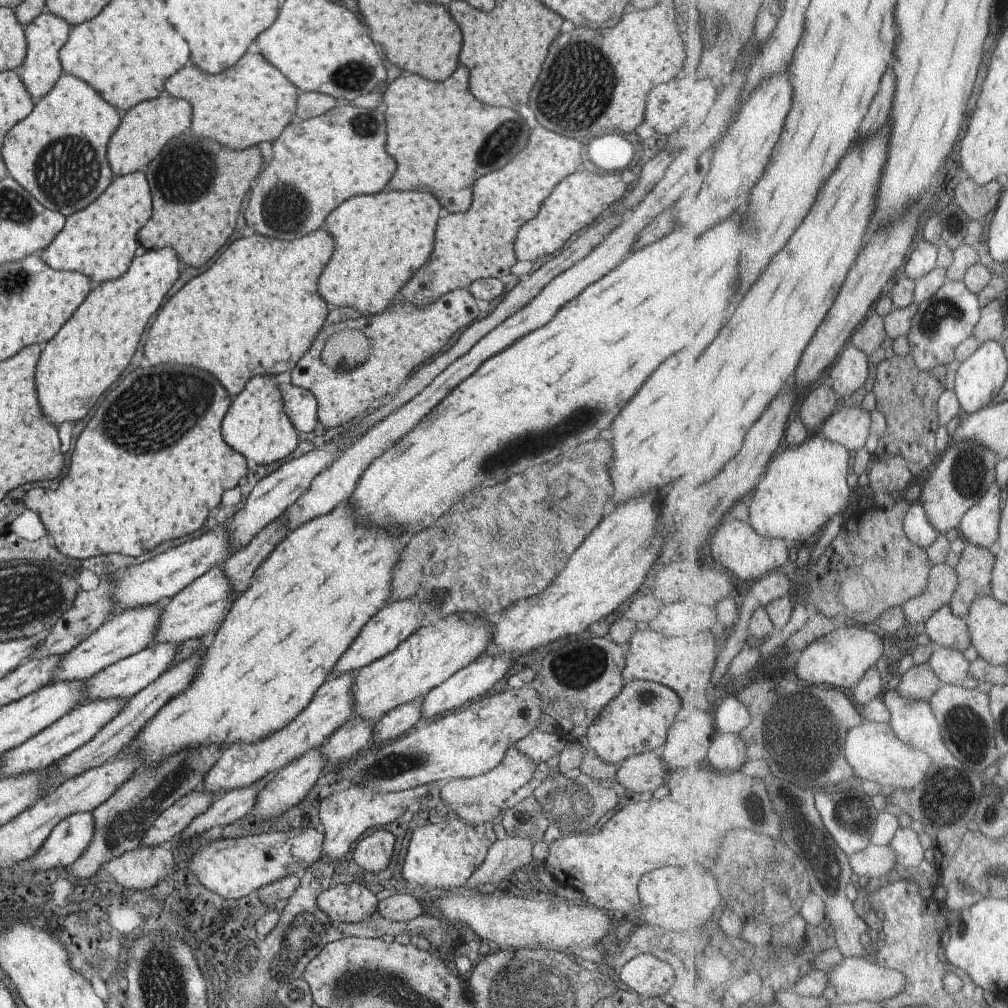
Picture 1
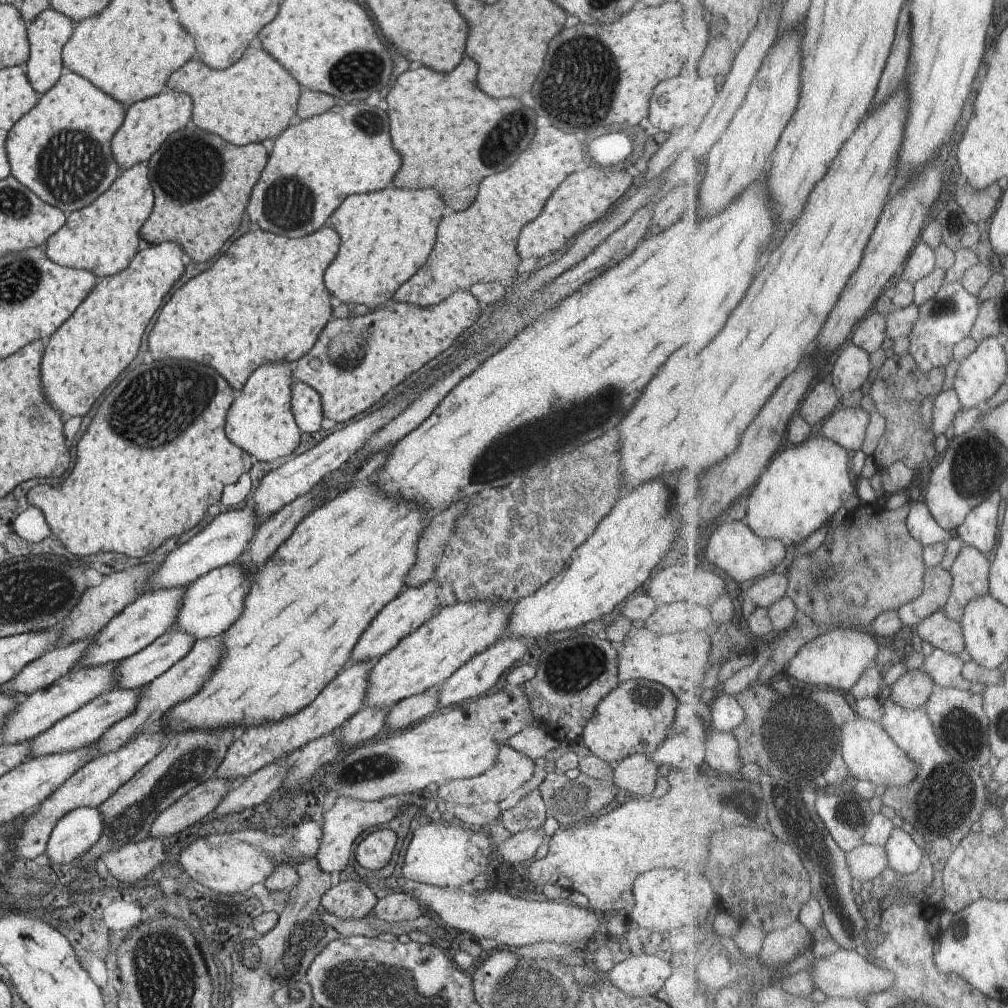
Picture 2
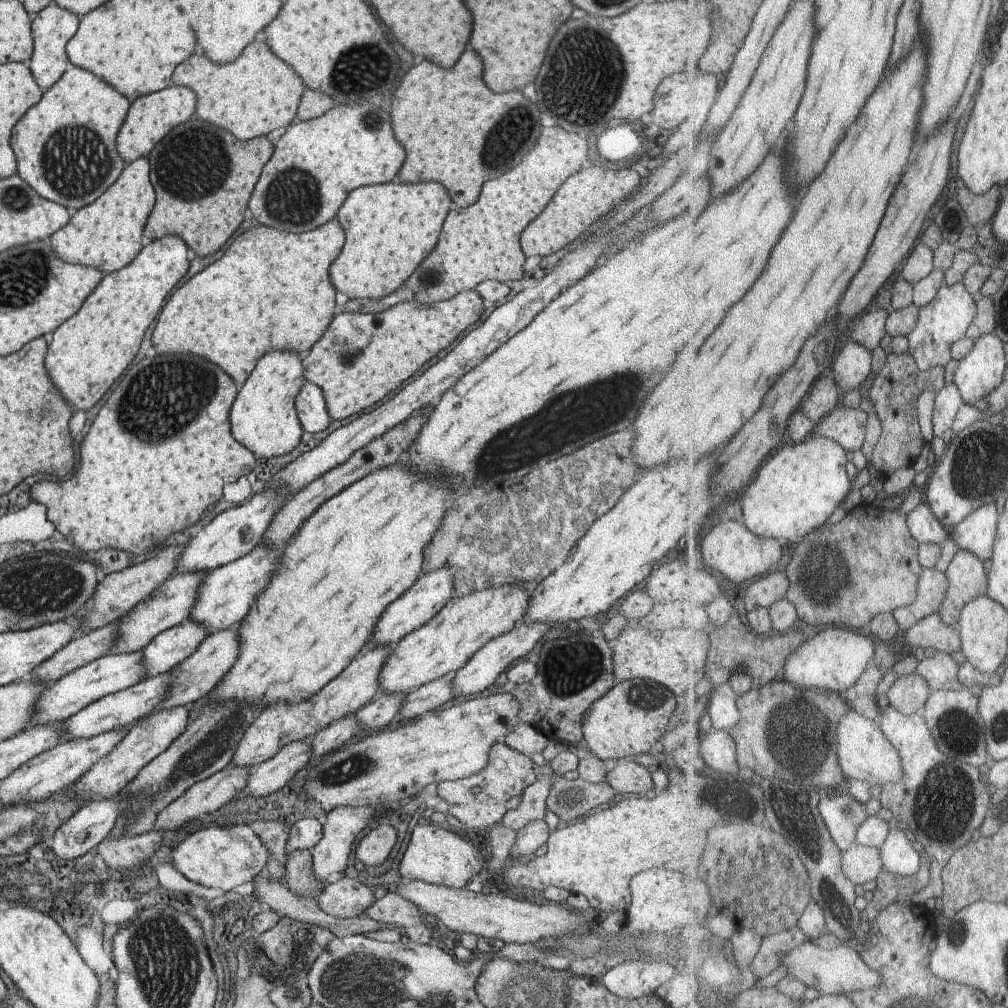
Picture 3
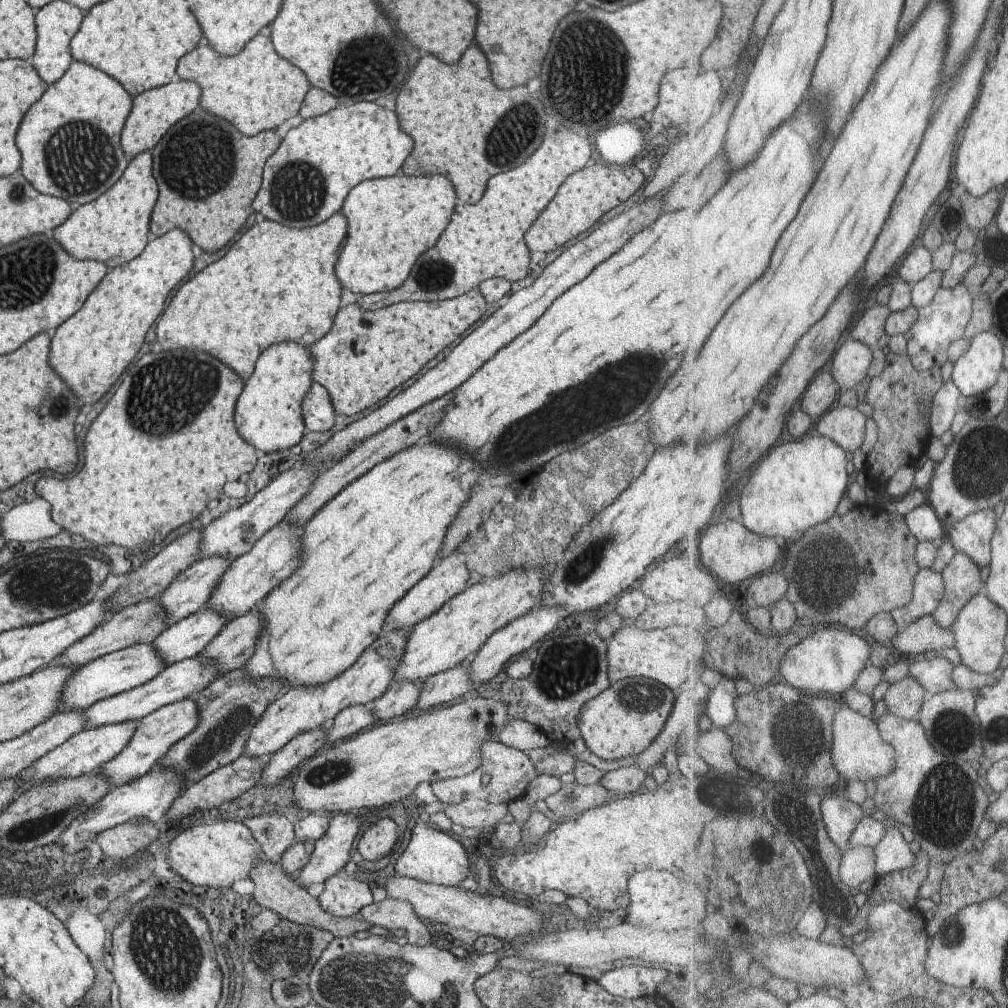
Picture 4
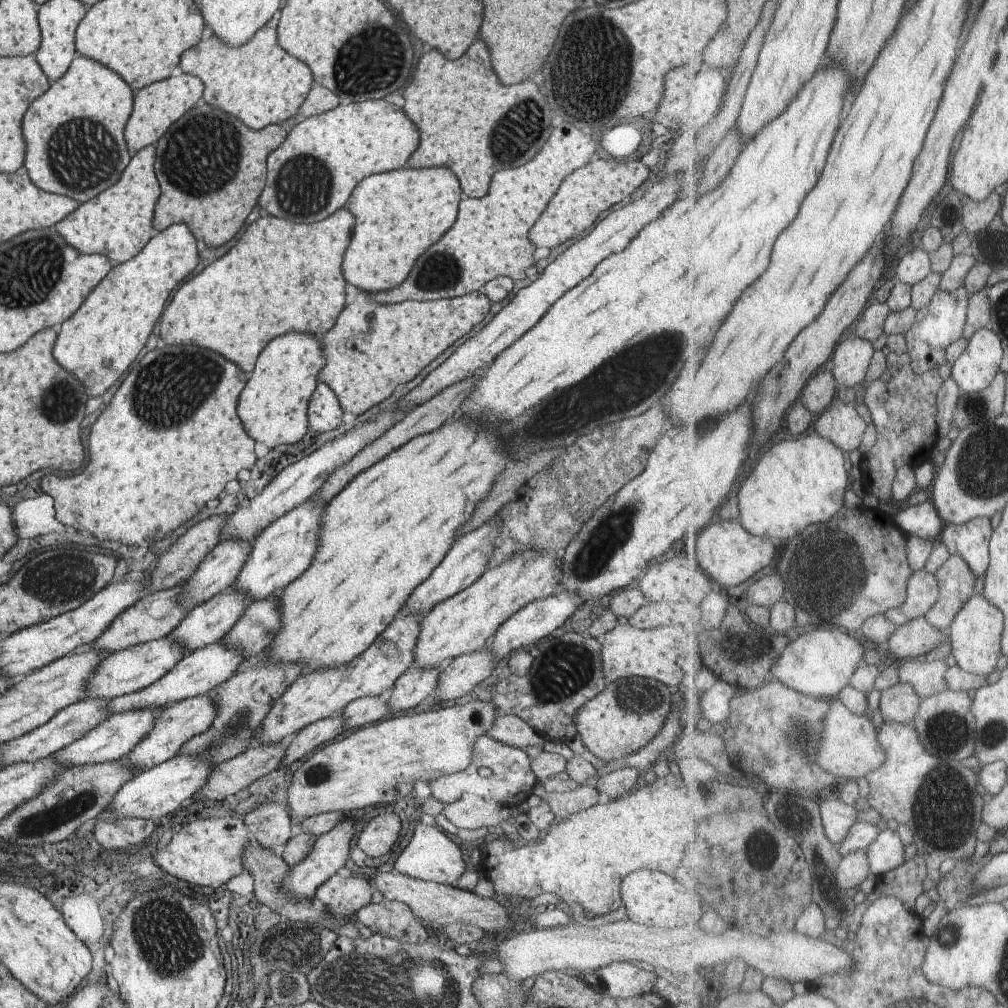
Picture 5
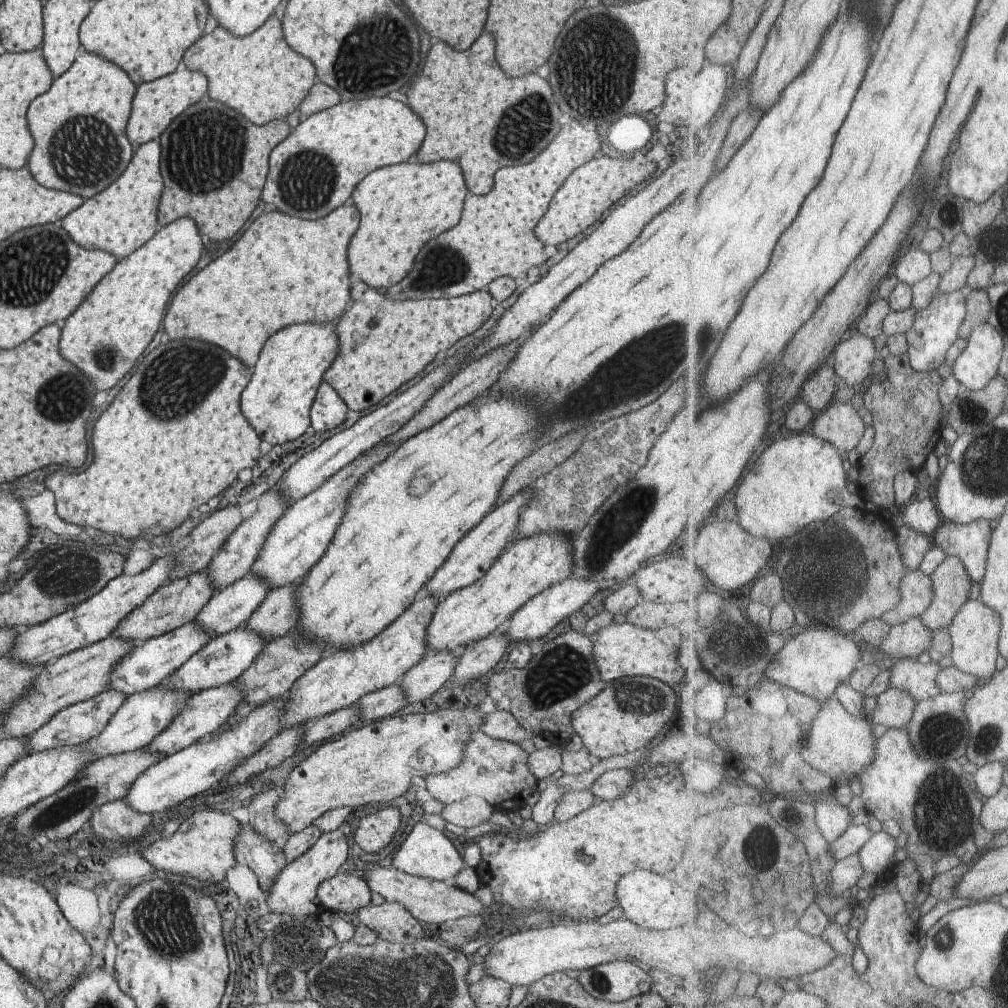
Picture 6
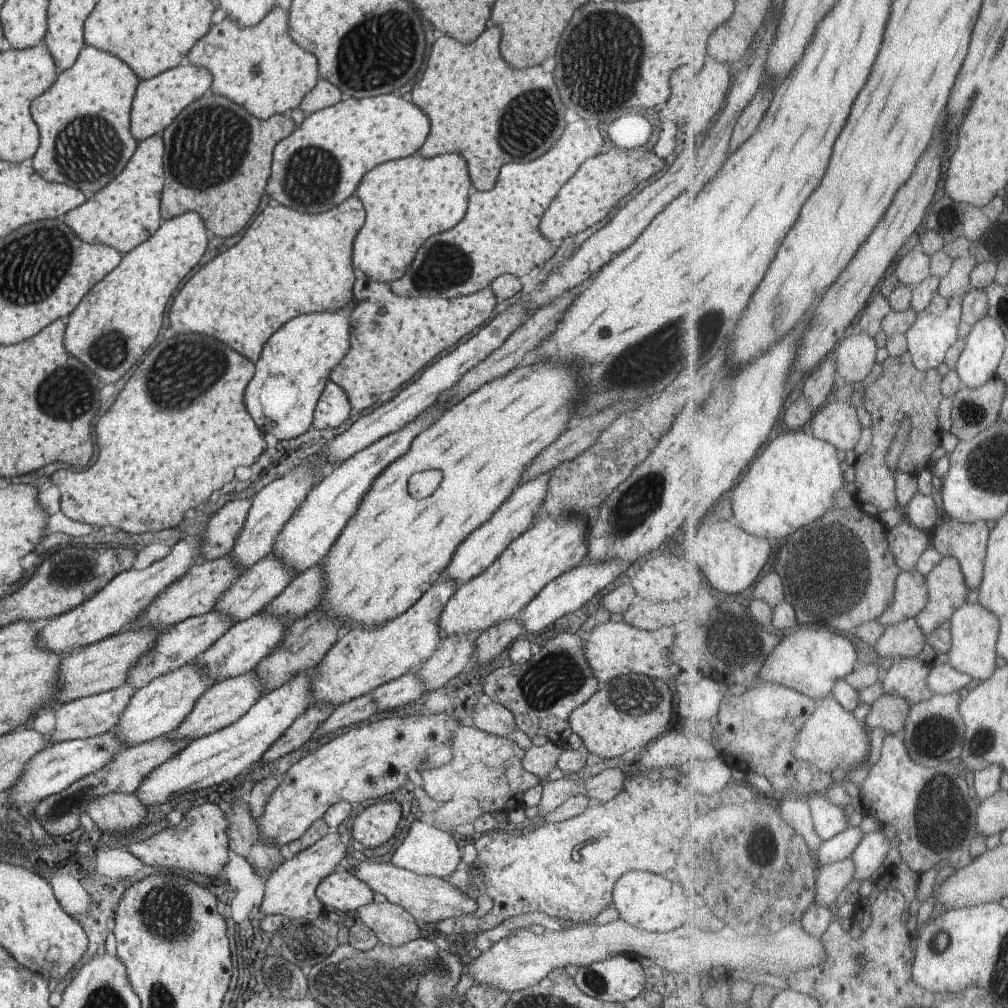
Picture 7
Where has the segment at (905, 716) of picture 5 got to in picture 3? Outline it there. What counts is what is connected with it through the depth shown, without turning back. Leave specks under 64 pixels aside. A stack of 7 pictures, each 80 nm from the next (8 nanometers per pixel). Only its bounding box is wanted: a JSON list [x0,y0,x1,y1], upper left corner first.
[887,672,934,715]

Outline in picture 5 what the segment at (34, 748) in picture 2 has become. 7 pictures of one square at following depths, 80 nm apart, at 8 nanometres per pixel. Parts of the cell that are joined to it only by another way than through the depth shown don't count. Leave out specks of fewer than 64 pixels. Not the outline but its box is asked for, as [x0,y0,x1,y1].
[106,642,245,717]

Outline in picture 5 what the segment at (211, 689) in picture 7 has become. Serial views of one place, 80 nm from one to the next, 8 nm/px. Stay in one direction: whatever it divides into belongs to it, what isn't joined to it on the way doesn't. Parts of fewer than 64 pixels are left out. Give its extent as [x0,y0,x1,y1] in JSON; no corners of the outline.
[119,694,214,775]

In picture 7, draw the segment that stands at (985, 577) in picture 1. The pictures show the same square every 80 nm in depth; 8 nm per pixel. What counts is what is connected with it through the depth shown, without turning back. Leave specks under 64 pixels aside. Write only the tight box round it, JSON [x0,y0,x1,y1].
[918,557,972,635]

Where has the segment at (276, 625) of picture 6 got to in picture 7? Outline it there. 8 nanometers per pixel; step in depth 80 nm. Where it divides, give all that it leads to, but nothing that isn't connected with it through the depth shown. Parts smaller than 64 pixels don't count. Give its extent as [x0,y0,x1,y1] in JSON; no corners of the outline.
[260,564,324,625]

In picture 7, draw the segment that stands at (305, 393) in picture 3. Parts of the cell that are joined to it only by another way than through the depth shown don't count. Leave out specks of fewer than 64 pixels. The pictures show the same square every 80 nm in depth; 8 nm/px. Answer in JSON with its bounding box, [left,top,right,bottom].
[312,380,351,430]

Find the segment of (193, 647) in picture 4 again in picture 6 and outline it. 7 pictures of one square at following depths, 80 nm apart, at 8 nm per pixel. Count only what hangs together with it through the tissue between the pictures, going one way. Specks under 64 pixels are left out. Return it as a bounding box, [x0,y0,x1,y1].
[194,572,271,637]

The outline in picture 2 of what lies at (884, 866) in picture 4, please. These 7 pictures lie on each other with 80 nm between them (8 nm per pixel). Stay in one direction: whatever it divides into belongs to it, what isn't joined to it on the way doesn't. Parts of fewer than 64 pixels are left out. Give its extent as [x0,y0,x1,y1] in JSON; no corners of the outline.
[886,827,926,875]

